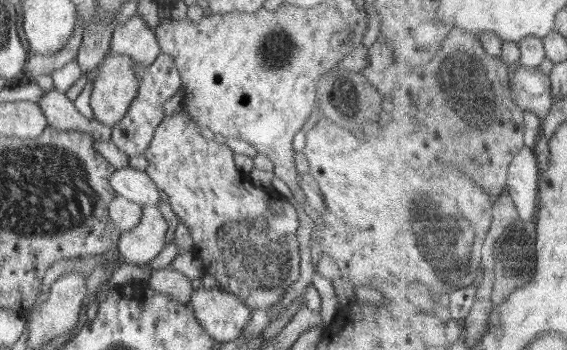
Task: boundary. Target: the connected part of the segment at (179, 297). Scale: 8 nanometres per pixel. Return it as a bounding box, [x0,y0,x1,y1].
[147,267,194,303]

